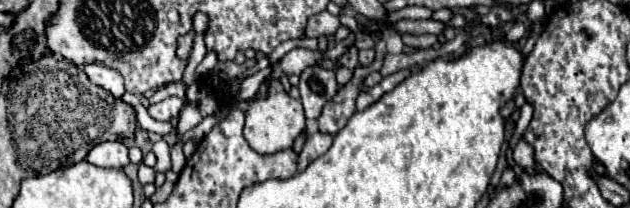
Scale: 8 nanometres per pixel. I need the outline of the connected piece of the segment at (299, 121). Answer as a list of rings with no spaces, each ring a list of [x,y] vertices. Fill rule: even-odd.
[[[279,79],[269,81],[269,89],[265,97],[251,97],[251,99],[239,99],[237,95],[231,95],[229,91],[219,91],[219,109],[223,107],[237,107],[245,113],[245,127],[243,127],[243,137],[247,139],[249,147],[255,149],[257,153],[277,153],[283,149],[289,149],[297,135],[305,129],[305,115],[303,115],[303,105],[299,99],[291,99]]]

